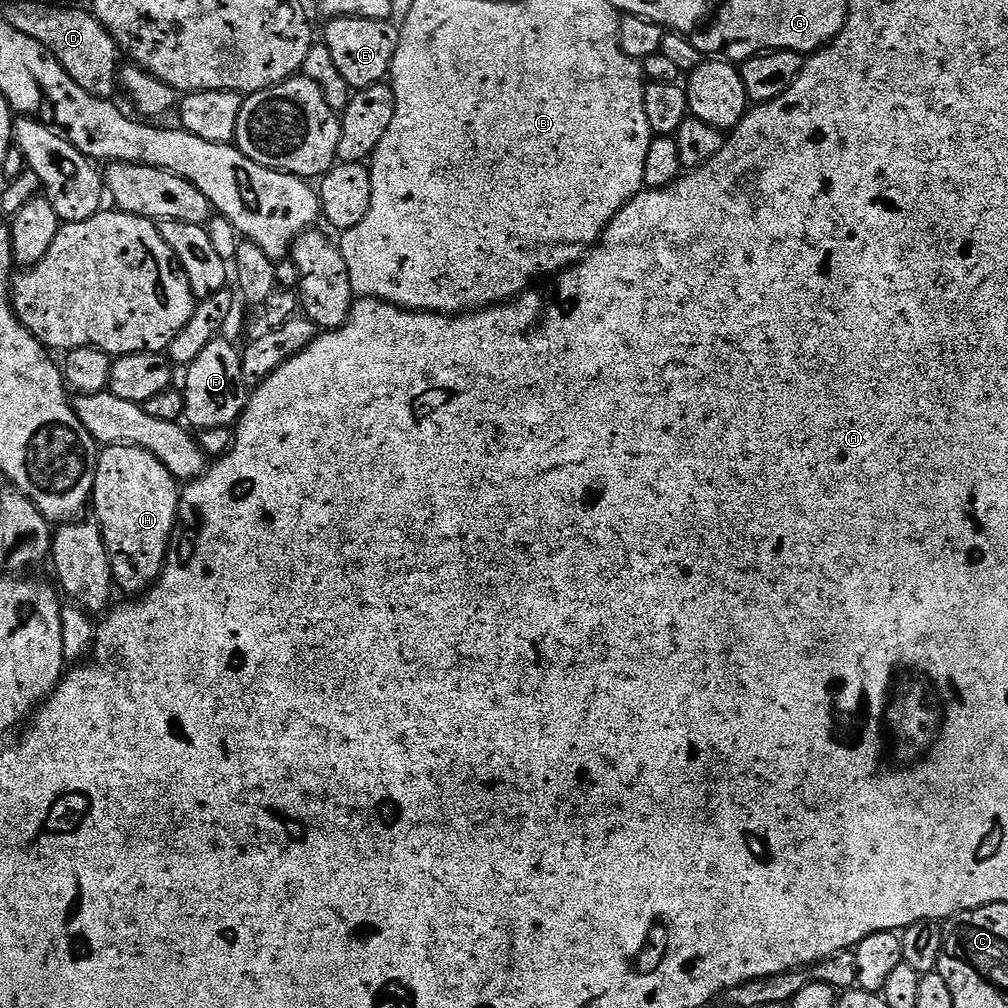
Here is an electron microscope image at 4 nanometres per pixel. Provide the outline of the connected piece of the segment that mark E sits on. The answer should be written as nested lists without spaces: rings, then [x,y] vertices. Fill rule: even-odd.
[[[341,16],[338,20],[327,21],[326,27],[328,29],[325,30],[324,36],[322,36],[322,43],[330,50],[330,55],[333,56],[338,71],[342,73],[342,78],[346,78],[349,89],[369,88],[381,83],[391,73],[392,59],[400,41],[400,30],[395,23],[386,20],[367,20],[366,18]]]

